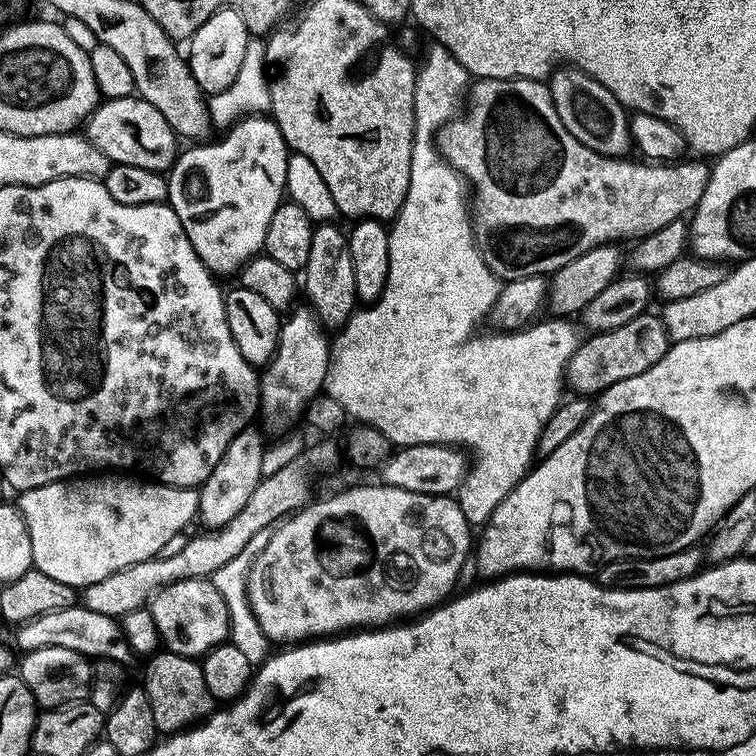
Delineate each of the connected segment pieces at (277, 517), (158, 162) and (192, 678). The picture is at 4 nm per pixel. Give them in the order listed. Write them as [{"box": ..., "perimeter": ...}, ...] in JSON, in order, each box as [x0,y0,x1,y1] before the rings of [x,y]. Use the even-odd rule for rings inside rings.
[{"box":[82,438,342,618],"perimeter":[[[320,438],[317,444],[309,443],[304,452],[298,454],[292,462],[275,471],[269,476],[261,476],[258,486],[254,486],[254,494],[246,501],[246,506],[230,518],[220,528],[200,530],[197,536],[189,535],[178,554],[170,558],[155,556],[146,562],[134,562],[134,566],[126,566],[110,578],[102,578],[102,582],[94,582],[82,589],[82,603],[86,610],[94,610],[97,614],[106,614],[117,618],[130,614],[130,610],[145,607],[153,594],[160,588],[170,586],[179,580],[211,578],[216,570],[226,566],[226,562],[238,558],[246,550],[250,538],[263,528],[272,528],[277,522],[283,521],[293,512],[309,503],[312,492],[312,479],[319,472],[328,472],[336,463],[341,463],[342,452],[339,447],[331,444],[331,439]]]},{"box":[86,94,178,174],"perimeter":[[[138,94],[127,96],[126,98],[114,98],[104,100],[97,104],[96,109],[88,115],[86,121],[86,135],[88,141],[112,164],[122,166],[142,166],[142,170],[154,170],[164,174],[171,168],[177,158],[178,137],[176,131]],[[88,128],[88,129],[87,129]]]},{"box":[142,650,214,733],"perimeter":[[[160,650],[147,657],[145,664],[148,665],[144,668],[142,687],[146,698],[150,698],[157,733],[179,732],[205,719],[213,711],[214,701],[210,690],[206,690],[206,678],[202,678],[199,659]]]}]

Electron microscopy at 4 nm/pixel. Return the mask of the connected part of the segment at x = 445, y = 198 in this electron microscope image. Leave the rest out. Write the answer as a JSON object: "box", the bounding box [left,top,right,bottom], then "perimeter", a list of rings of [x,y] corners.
{"box":[324,42,580,526],"perimeter":[[[435,42],[429,43],[428,53],[424,61],[419,61],[414,86],[414,146],[410,154],[410,186],[406,190],[406,198],[398,210],[395,220],[391,221],[388,228],[390,238],[390,274],[386,278],[386,286],[380,297],[371,301],[367,306],[357,307],[352,317],[347,320],[343,328],[339,329],[330,340],[330,358],[328,369],[324,379],[324,392],[338,406],[342,406],[345,417],[361,424],[368,424],[376,428],[394,446],[406,444],[450,444],[461,446],[470,453],[468,472],[464,475],[464,481],[456,491],[456,501],[466,522],[470,526],[483,526],[492,519],[494,510],[505,500],[518,485],[524,481],[524,477],[532,471],[534,461],[537,459],[536,446],[546,422],[550,420],[557,406],[562,402],[562,390],[564,391],[564,379],[567,373],[568,362],[576,353],[580,343],[580,337],[575,326],[566,318],[547,318],[530,324],[527,328],[518,332],[501,332],[492,330],[490,334],[475,334],[476,327],[491,313],[494,302],[500,293],[501,281],[488,269],[482,258],[480,249],[476,246],[476,234],[472,231],[472,214],[470,211],[470,188],[463,176],[451,168],[441,156],[434,143],[436,133],[441,126],[447,124],[453,116],[461,111],[466,100],[466,93],[470,87],[470,77],[462,62],[450,54]]]}

